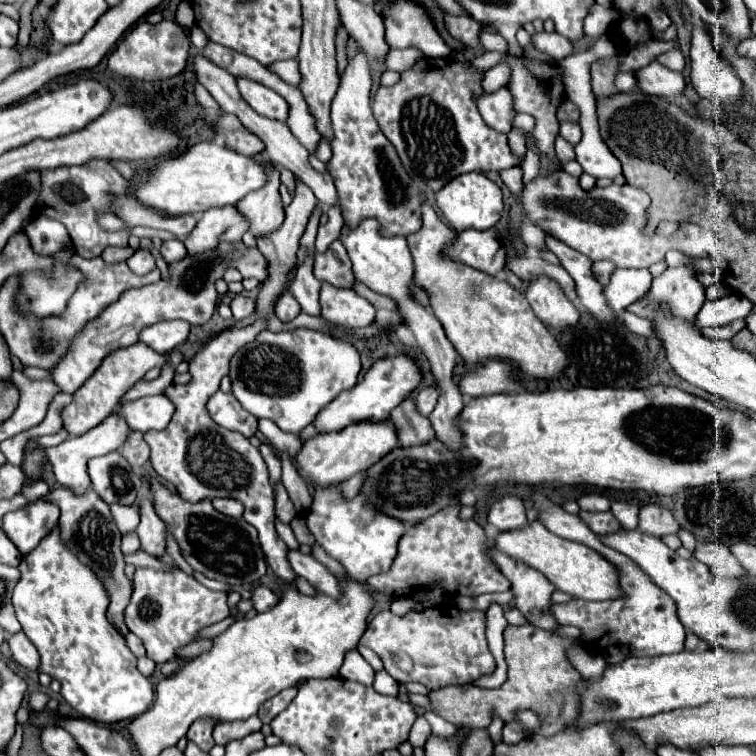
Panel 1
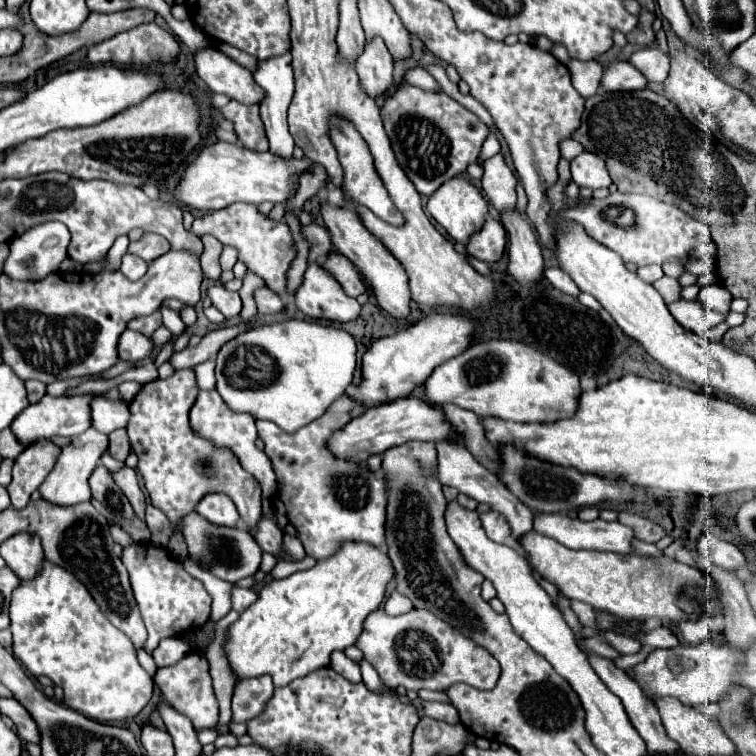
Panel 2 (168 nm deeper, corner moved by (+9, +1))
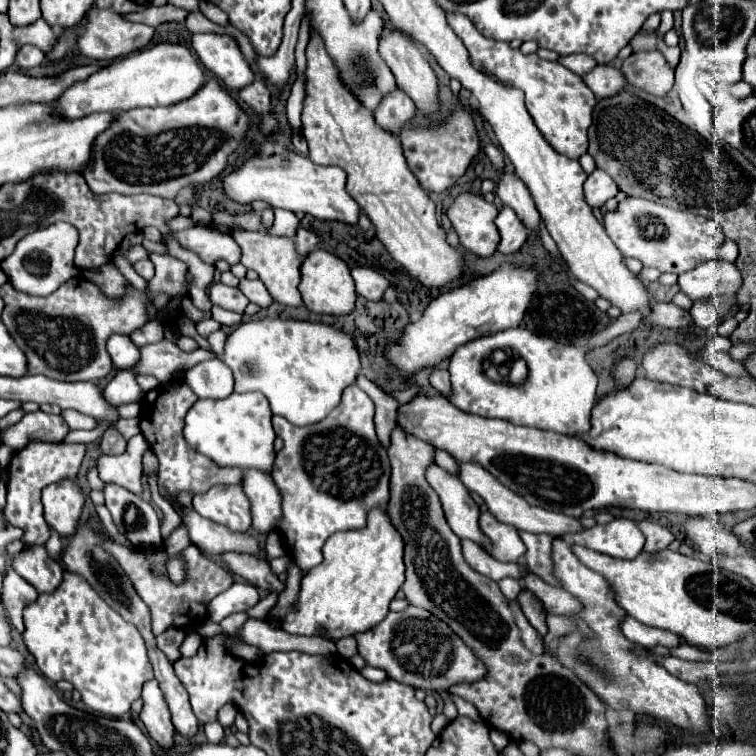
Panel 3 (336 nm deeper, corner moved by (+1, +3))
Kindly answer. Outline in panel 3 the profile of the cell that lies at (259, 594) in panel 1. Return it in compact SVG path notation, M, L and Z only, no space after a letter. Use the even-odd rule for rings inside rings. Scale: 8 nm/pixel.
M236 580L226 592L218 594L210 602L208 618L212 622L220 622L228 614L250 610L252 606L258 604L258 600L260 600L260 594L258 594L256 586L252 586L250 582L244 582L244 580Z

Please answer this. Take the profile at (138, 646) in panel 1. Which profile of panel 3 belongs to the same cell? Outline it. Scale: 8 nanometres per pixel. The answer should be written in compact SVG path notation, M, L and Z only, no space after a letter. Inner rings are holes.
M150 680L144 684L142 700L144 700L144 710L140 712L140 720L144 722L148 736L160 748L172 748L174 746L174 726L170 722L170 712L166 710L166 702L158 688L158 680Z

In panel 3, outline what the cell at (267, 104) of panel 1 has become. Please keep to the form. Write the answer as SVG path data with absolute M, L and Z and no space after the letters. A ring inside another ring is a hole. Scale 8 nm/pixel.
M194 34L192 48L200 62L230 90L242 90L256 80L238 44L224 34Z

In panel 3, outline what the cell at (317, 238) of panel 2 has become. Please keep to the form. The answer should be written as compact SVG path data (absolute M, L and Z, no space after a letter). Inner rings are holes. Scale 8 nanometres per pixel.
M298 228L298 234L296 234L296 250L302 254L302 258L306 258L318 244L320 244L320 236L316 232L306 230L306 228Z

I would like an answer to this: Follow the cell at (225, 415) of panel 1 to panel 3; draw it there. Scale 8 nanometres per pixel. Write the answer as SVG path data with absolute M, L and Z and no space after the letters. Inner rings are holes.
M232 392L222 400L198 400L186 414L184 438L186 442L212 458L220 466L238 466L238 468L256 468L260 472L272 474L274 466L274 430L270 424L272 412L266 396L260 392L236 394Z

